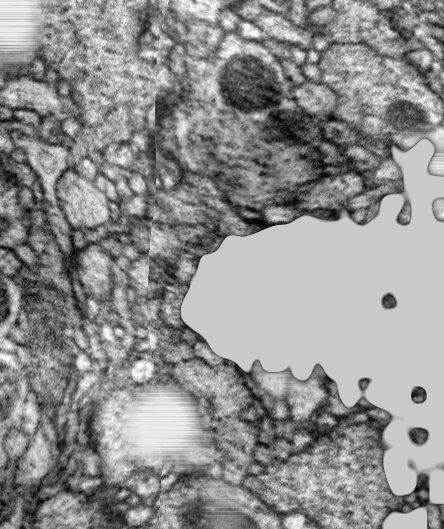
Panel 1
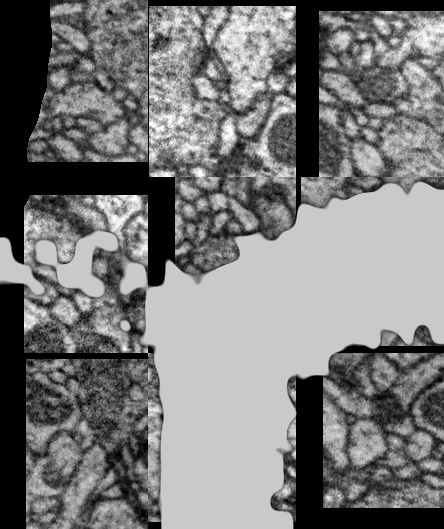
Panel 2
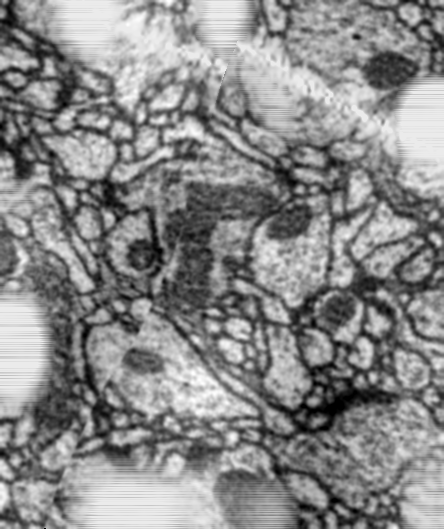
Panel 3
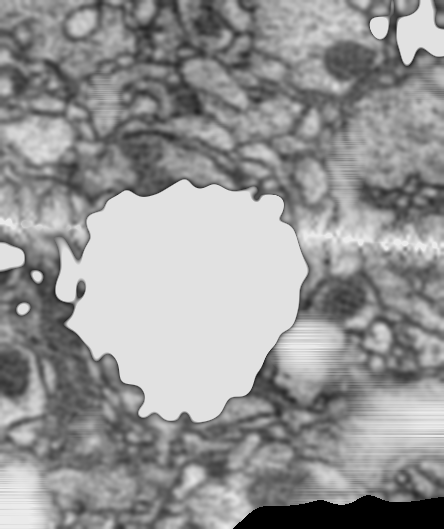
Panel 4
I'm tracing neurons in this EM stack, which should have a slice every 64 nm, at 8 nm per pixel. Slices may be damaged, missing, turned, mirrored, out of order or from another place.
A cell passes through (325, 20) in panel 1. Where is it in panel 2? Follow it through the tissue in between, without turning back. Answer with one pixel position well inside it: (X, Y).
(380, 86)

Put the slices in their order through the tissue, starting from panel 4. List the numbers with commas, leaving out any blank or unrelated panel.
4, 3, 2, 1

